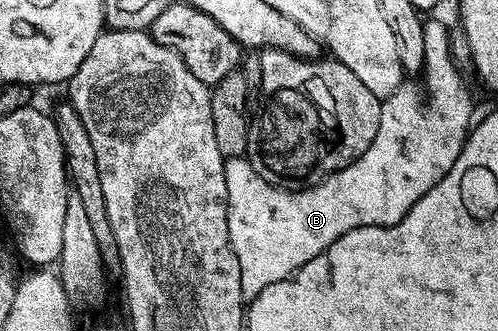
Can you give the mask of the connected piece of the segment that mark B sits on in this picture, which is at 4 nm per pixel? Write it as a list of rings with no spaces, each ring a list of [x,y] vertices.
[[[424,20],[422,42],[425,43],[424,92],[428,95],[428,104],[424,104],[424,96],[416,88],[402,86],[380,106],[380,125],[378,134],[374,134],[374,142],[359,156],[354,163],[338,170],[333,176],[326,176],[319,184],[311,188],[289,190],[275,188],[268,184],[250,166],[244,156],[229,156],[224,162],[226,174],[226,194],[228,195],[228,233],[234,254],[238,258],[238,270],[242,270],[242,294],[245,301],[251,302],[266,286],[274,282],[282,282],[293,276],[310,258],[318,258],[318,254],[326,251],[334,241],[342,238],[342,234],[350,234],[350,230],[358,230],[366,226],[382,226],[388,228],[397,224],[454,166],[458,154],[462,154],[462,146],[468,140],[468,133],[473,127],[472,98],[464,89],[464,82],[459,72],[452,68],[452,54],[448,50],[448,28],[440,20]]]

